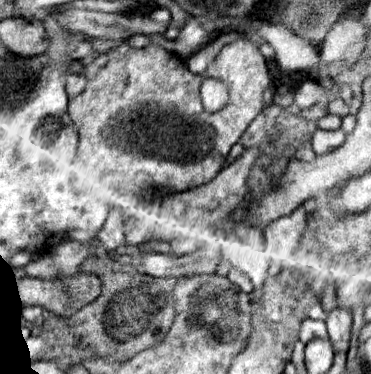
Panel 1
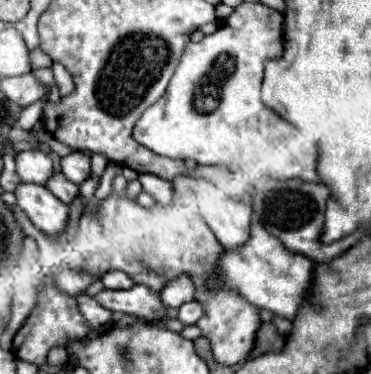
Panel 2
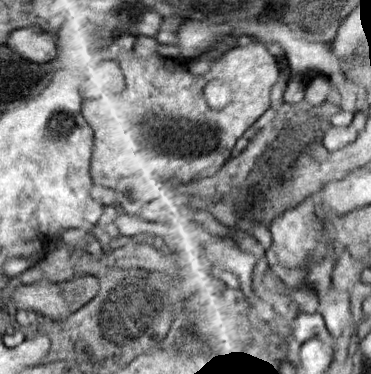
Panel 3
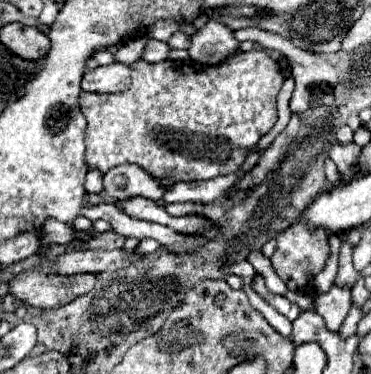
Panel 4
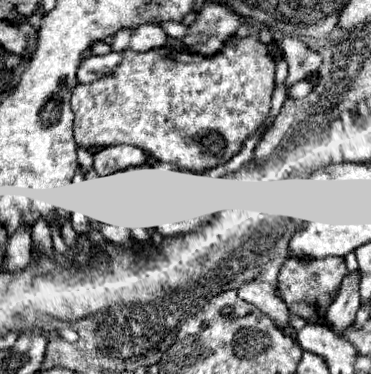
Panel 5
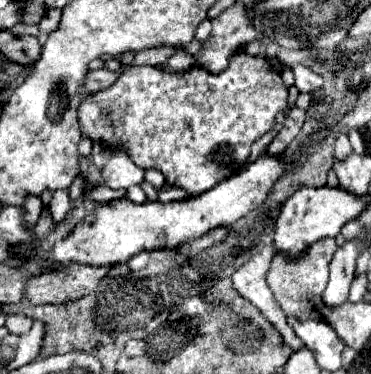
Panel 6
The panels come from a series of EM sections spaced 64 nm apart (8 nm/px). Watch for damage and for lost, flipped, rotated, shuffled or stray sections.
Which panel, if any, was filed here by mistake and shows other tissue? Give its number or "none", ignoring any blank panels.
2

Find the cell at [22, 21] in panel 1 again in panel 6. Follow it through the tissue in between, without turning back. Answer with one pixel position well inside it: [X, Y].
[24, 51]

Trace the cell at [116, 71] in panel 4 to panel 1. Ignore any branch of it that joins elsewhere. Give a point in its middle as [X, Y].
[77, 84]

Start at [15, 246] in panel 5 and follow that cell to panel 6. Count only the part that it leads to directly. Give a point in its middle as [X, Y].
[32, 205]

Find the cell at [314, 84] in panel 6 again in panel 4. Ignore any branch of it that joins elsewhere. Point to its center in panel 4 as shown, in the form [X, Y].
[308, 69]

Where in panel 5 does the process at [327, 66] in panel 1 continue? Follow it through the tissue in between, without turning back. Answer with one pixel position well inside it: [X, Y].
[368, 1]

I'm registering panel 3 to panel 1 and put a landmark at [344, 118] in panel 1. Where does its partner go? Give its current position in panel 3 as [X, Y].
[356, 114]

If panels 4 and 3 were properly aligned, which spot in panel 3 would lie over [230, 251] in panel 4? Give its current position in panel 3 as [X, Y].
[225, 245]

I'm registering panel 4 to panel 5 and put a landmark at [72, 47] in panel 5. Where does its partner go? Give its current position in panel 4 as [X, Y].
[79, 56]

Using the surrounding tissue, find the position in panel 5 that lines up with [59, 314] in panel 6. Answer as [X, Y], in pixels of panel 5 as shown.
[66, 329]

